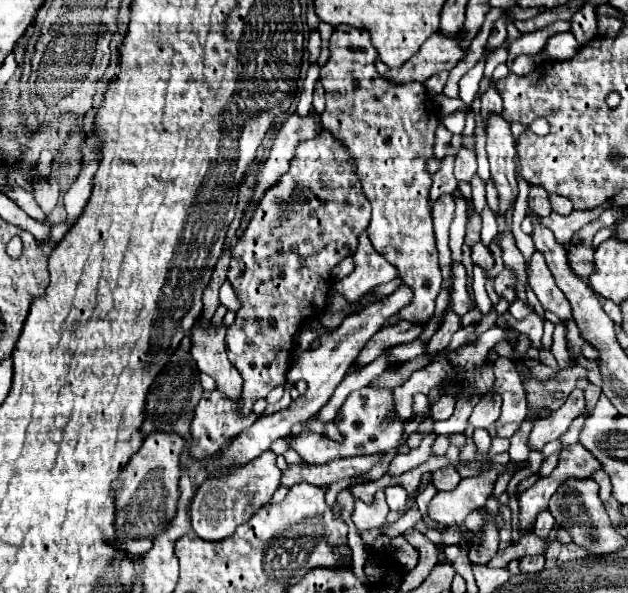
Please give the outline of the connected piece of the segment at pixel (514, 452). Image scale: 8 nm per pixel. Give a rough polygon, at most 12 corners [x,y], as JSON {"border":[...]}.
{"border":[[542,409],[537,420],[522,422],[520,430],[510,438],[510,460],[528,458],[528,434],[536,421],[547,417]]}

